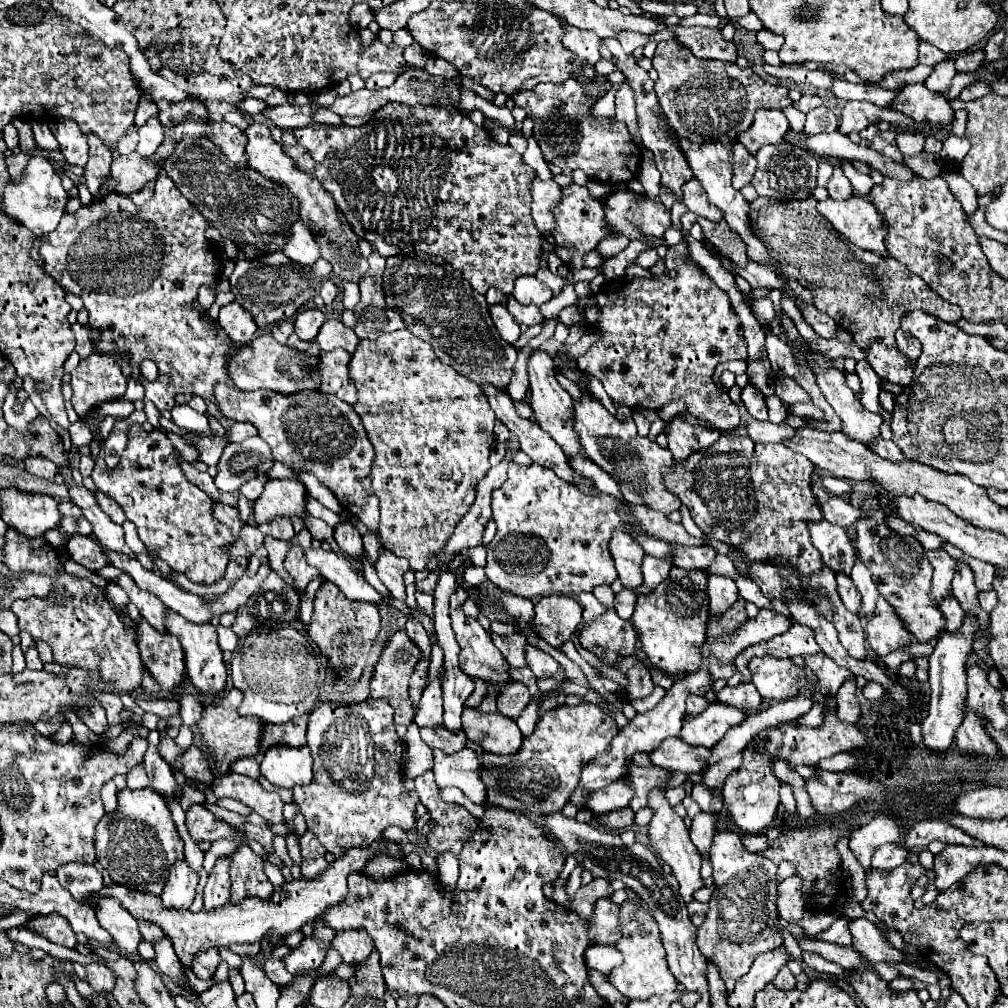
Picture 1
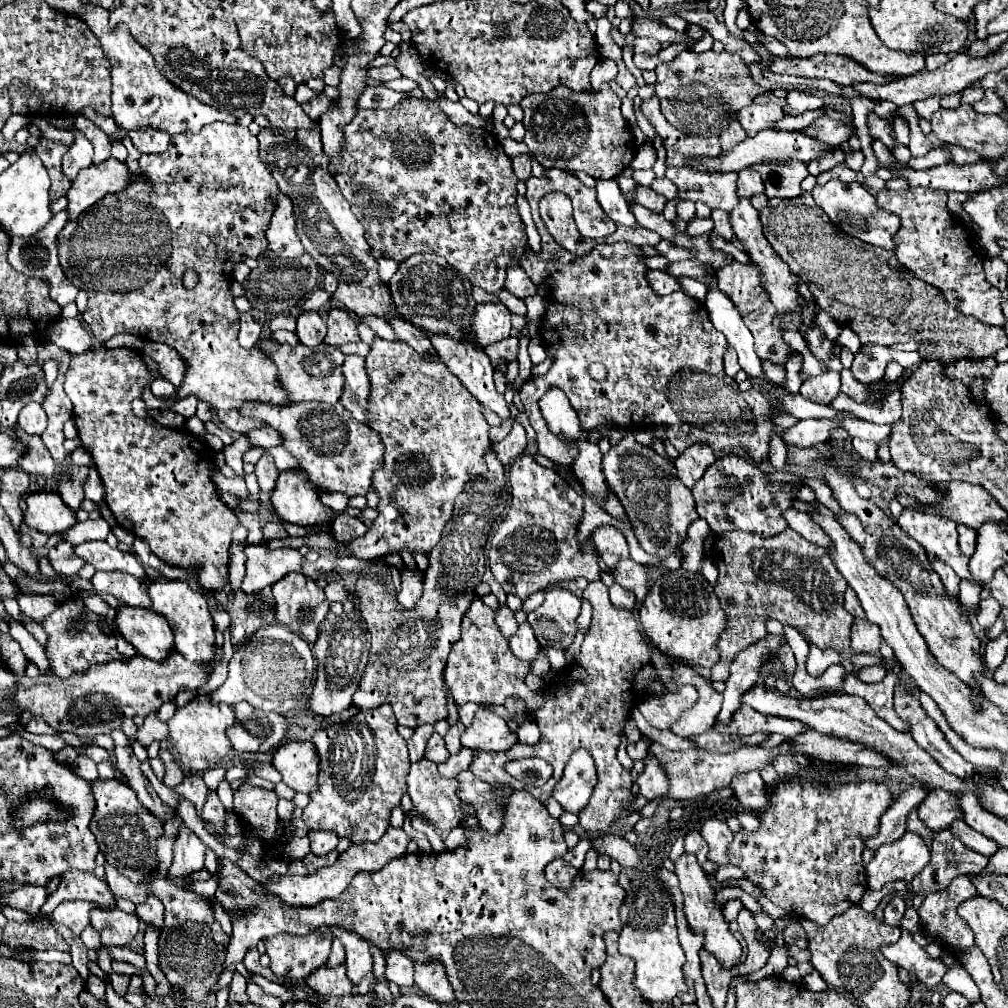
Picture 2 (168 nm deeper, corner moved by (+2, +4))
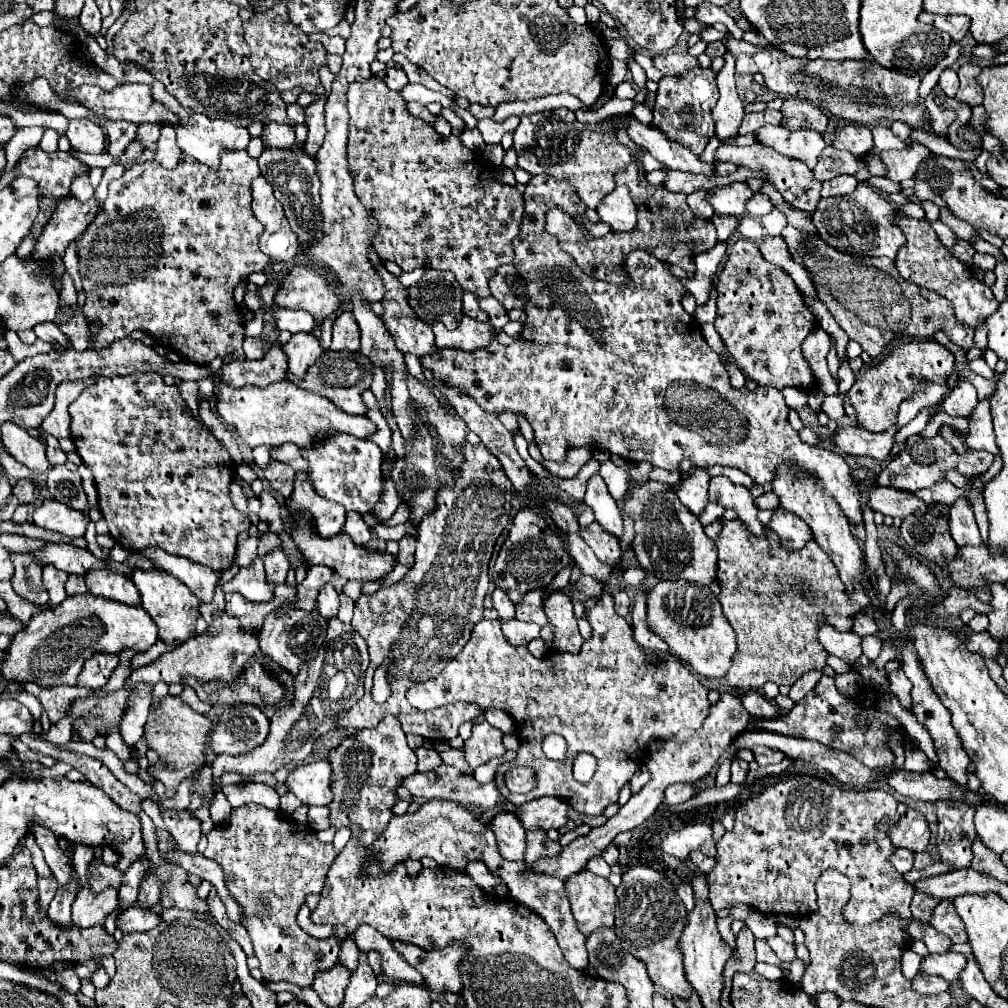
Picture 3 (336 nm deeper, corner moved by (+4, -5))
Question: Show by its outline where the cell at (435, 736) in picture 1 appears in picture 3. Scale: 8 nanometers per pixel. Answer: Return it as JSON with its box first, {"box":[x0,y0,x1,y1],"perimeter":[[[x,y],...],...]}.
{"box":[414,748,442,772],"perimeter":[[[416,748],[414,750],[416,752],[416,756],[418,756],[418,772],[428,772],[428,770],[432,770],[432,768],[438,768],[440,764],[442,764],[442,760],[440,760],[440,754],[436,752],[436,750],[432,750],[432,748]]]}

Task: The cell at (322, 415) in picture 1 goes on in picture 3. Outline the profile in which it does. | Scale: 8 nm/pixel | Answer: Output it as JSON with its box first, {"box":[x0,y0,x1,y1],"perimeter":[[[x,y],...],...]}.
{"box":[302,434,382,514],"perimeter":[[[330,434],[330,438],[316,446],[314,450],[302,450],[304,458],[308,460],[310,464],[310,480],[314,484],[314,488],[318,490],[318,494],[326,500],[332,500],[332,502],[338,502],[342,504],[348,512],[350,510],[356,510],[360,514],[372,514],[376,504],[380,502],[382,498],[382,452],[380,448],[370,442],[370,440],[360,440],[360,438],[354,438],[350,434]]]}

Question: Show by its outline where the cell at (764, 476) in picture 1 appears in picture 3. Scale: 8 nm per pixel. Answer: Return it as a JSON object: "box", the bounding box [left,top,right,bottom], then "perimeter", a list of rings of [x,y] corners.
{"box":[710,476,764,534],"perimeter":[[[726,476],[710,478],[710,502],[718,502],[724,508],[732,508],[738,512],[738,520],[746,524],[752,534],[762,534],[764,526],[758,520],[758,508],[746,486],[730,482]]]}

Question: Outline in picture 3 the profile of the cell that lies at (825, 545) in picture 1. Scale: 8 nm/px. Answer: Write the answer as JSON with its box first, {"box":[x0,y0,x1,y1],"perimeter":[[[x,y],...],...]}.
{"box":[770,508,812,550],"perimeter":[[[782,508],[774,510],[770,528],[778,534],[786,550],[800,550],[808,540],[812,540],[812,534],[806,522],[798,518],[796,514],[790,514],[788,510],[782,510]]]}

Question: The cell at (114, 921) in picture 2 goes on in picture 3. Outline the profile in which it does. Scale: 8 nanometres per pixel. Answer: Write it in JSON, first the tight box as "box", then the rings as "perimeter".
{"box":[116,906,160,934],"perimeter":[[[128,906],[124,908],[116,926],[124,934],[130,934],[130,932],[146,932],[158,924],[160,924],[160,914],[156,914],[154,910],[142,906]]]}

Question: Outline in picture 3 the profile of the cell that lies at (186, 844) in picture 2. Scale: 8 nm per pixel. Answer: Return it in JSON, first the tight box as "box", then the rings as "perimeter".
{"box":[162,810,200,854],"perimeter":[[[164,810],[162,812],[164,824],[172,838],[176,840],[182,852],[194,854],[198,852],[200,842],[200,820],[192,814],[192,810]]]}

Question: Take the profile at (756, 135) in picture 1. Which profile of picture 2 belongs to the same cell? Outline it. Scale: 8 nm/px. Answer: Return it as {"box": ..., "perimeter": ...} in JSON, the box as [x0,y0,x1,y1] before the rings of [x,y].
{"box":[738,103,784,137],"perimeter":[[[768,103],[768,105],[750,105],[750,107],[744,107],[738,115],[738,121],[740,125],[744,127],[744,131],[752,137],[756,135],[758,131],[762,129],[768,129],[772,127],[776,121],[780,121],[784,117],[784,111],[774,105],[774,103]]]}

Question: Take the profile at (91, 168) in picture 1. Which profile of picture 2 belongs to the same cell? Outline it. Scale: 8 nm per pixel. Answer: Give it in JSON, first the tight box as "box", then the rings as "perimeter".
{"box":[74,115,110,165],"perimeter":[[[78,115],[74,119],[74,125],[78,131],[84,133],[86,139],[90,139],[90,143],[94,145],[94,159],[92,159],[92,165],[100,163],[100,161],[106,161],[110,157],[110,137],[98,129],[90,119],[86,119],[84,115]]]}

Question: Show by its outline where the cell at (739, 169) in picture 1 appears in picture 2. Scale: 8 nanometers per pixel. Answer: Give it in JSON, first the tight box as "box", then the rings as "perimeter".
{"box":[738,167,764,199],"perimeter":[[[746,167],[742,171],[738,171],[738,197],[746,197],[750,199],[754,193],[762,193],[764,191],[764,183],[760,173],[756,173],[752,167]]]}

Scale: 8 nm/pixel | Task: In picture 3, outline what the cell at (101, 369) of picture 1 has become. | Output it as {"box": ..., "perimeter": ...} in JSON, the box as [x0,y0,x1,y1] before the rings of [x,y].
{"box":[70,374,250,570],"perimeter":[[[160,374],[98,378],[70,404],[70,416],[72,442],[94,474],[102,516],[108,522],[110,536],[120,546],[140,552],[154,544],[168,554],[184,556],[212,570],[232,566],[236,538],[250,528],[248,516],[238,512],[230,498],[234,464],[214,434],[190,414],[176,384],[168,386]]]}

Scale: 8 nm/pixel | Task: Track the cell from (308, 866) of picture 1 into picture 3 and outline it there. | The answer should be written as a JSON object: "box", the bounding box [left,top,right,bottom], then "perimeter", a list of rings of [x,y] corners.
{"box":[204,802,340,988],"perimeter":[[[252,802],[240,808],[232,808],[230,822],[225,828],[224,826],[214,827],[207,834],[207,841],[204,856],[222,866],[228,892],[242,910],[242,926],[248,930],[248,936],[254,946],[254,954],[260,960],[260,970],[264,980],[274,980],[274,982],[286,980],[300,988],[308,988],[312,986],[318,972],[334,968],[334,964],[338,962],[340,942],[336,938],[314,938],[296,924],[296,914],[304,898],[308,894],[320,894],[324,886],[326,874],[336,858],[334,846],[318,842],[318,838],[314,836],[314,830],[308,825],[299,824],[274,810],[268,810]]]}

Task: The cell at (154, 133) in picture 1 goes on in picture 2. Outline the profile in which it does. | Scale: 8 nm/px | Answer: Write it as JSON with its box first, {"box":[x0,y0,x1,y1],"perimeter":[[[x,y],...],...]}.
{"box":[128,129,170,153],"perimeter":[[[132,129],[128,137],[140,153],[162,153],[168,149],[170,143],[170,135],[156,129]]]}

